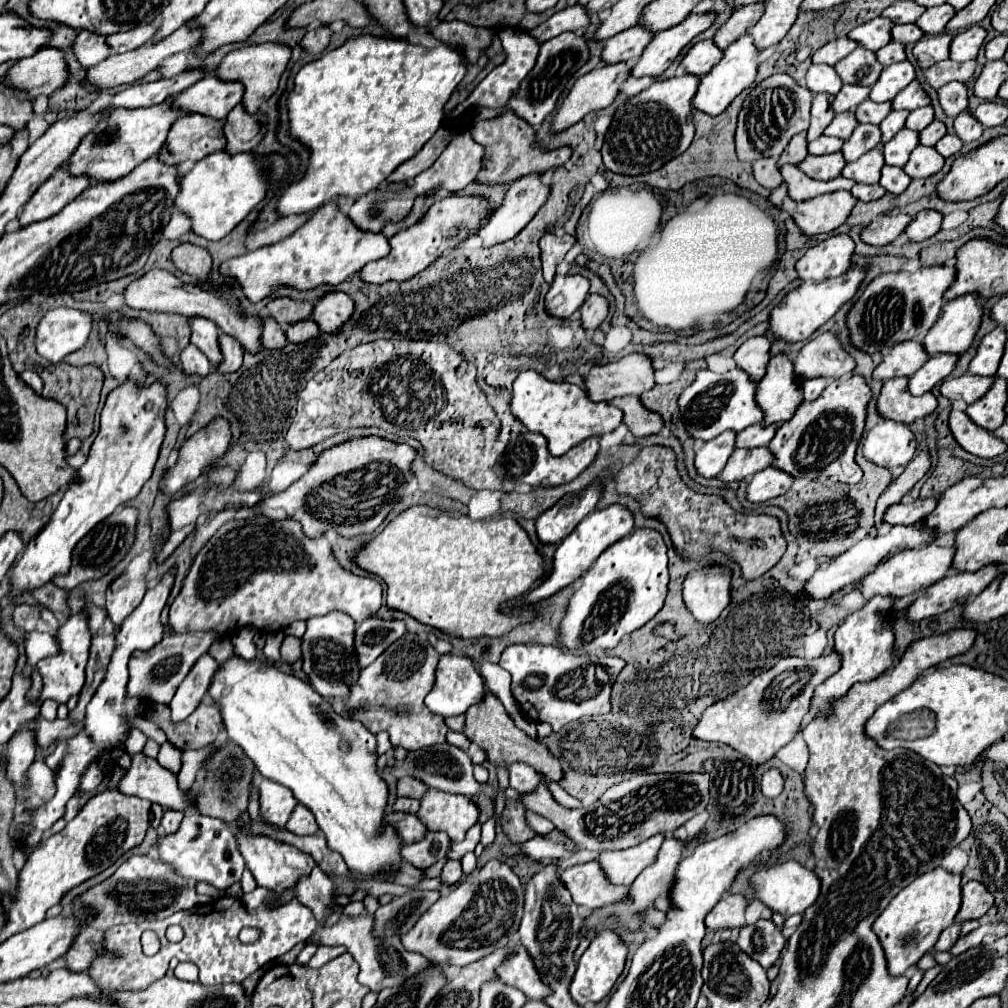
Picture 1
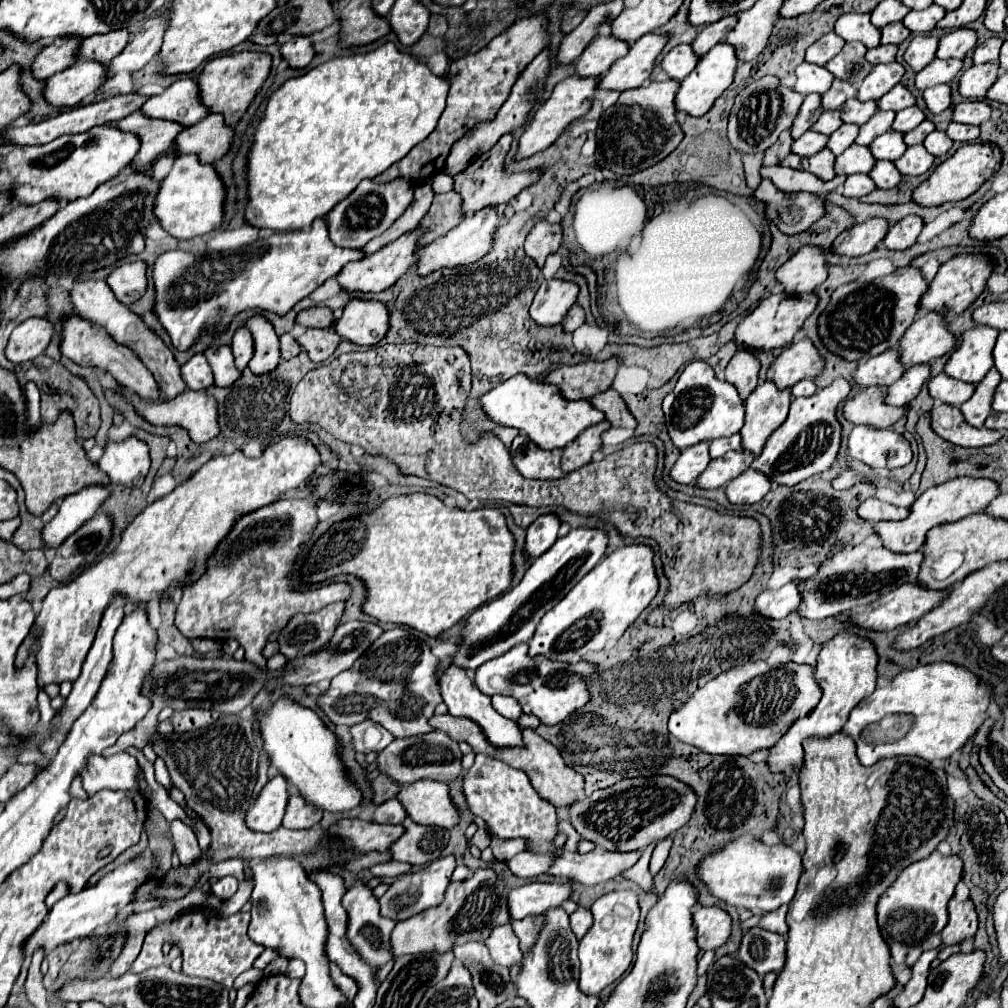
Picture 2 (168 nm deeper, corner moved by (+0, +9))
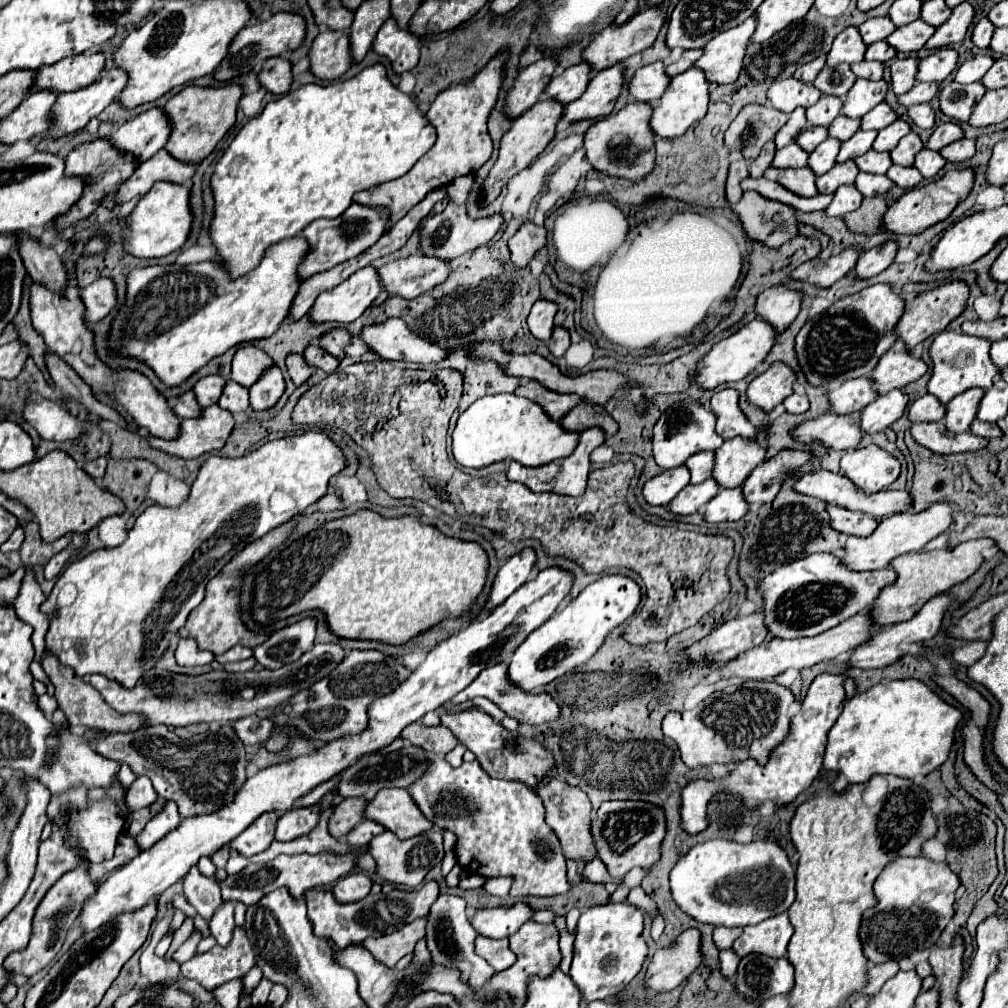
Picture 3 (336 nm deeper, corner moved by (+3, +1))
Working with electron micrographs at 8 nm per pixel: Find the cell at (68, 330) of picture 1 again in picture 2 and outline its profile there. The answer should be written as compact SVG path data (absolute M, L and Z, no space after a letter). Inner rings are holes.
M30 317L12 331L6 347L6 357L14 363L36 359L48 349L54 333L56 325L52 321L46 317Z

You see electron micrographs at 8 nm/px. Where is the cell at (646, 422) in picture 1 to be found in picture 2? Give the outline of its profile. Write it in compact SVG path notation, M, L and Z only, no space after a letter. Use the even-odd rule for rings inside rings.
M608 389L604 393L598 393L596 397L590 399L590 403L606 413L606 419L612 423L612 427L626 427L634 431L636 419L632 417L632 413L628 413L628 407L624 405L624 399L620 397L618 391Z

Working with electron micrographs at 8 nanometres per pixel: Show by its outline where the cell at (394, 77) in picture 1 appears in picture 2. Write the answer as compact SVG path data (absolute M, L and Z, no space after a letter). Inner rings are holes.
M392 41L380 45L374 51L368 53L352 53L352 55L340 55L332 57L330 61L310 69L308 73L300 77L288 79L268 101L266 115L260 121L256 135L254 135L254 147L248 153L248 189L250 189L250 203L246 207L246 221L256 227L268 227L276 231L292 231L292 229L302 229L312 225L316 217L322 217L334 209L342 199L346 199L362 179L374 179L376 175L384 173L392 163L400 161L412 147L416 147L420 141L424 141L436 127L438 117L444 111L446 105L446 93L448 93L448 77L446 75L436 75L430 71L430 67L422 61L418 61L412 53L400 51Z

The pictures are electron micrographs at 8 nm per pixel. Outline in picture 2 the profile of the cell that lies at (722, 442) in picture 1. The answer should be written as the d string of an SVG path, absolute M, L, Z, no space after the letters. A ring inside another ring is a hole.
M702 441L700 445L694 445L682 451L670 475L678 483L684 483L684 485L692 483L692 479L696 479L710 465L710 461L712 459L708 457L708 441Z

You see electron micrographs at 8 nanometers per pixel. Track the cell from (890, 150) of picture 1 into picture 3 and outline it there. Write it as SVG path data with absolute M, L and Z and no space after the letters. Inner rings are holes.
M867 151L865 155L857 157L855 159L859 171L865 171L865 173L877 173L877 175L885 175L887 169L891 167L891 159L889 159L889 153L877 153L877 151Z

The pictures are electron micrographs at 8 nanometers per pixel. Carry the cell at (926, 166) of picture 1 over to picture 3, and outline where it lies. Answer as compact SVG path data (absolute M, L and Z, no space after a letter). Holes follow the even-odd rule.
M893 165L889 171L887 171L887 177L895 183L895 185L899 185L899 187L903 187L903 189L913 189L915 185L919 185L921 183L921 173L915 169L915 167L899 167L899 165Z

